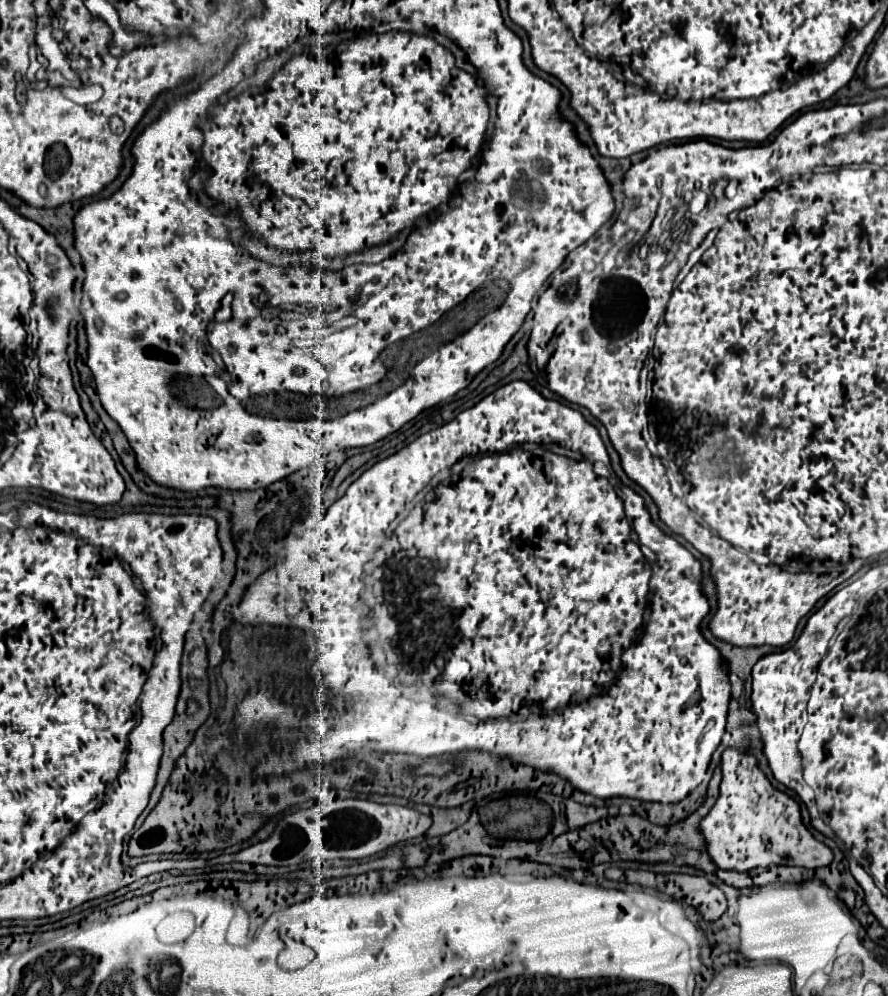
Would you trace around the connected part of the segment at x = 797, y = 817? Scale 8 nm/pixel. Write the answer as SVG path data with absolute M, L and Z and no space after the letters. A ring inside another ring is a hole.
M727 749L721 759L721 771L721 795L709 815L701 821L707 851L717 867L743 873L767 865L799 865L815 869L831 863L831 849L817 841L803 825L799 803L769 783L753 755Z

